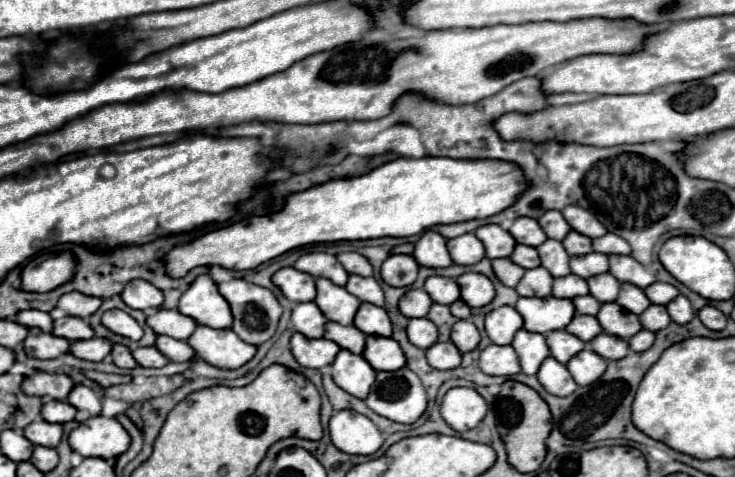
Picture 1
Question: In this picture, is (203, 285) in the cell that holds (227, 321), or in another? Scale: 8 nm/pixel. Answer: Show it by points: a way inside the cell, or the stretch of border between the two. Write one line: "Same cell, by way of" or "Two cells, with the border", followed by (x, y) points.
Same cell, by way of (223, 319)

